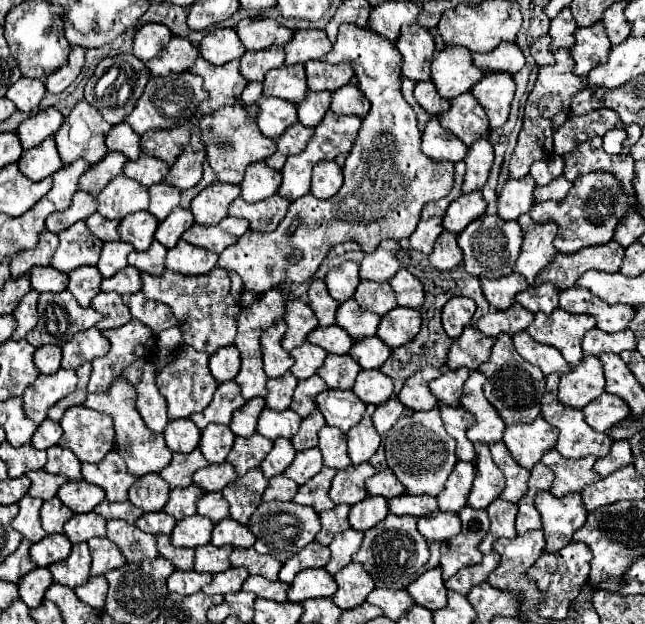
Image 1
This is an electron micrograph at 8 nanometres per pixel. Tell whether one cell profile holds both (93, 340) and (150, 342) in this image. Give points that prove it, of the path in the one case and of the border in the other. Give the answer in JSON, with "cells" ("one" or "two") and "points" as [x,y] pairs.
{"cells":"two","points":[[91,362],[93,362],[95,359],[105,357],[105,355],[109,353],[109,340],[100,332],[100,330]]}

